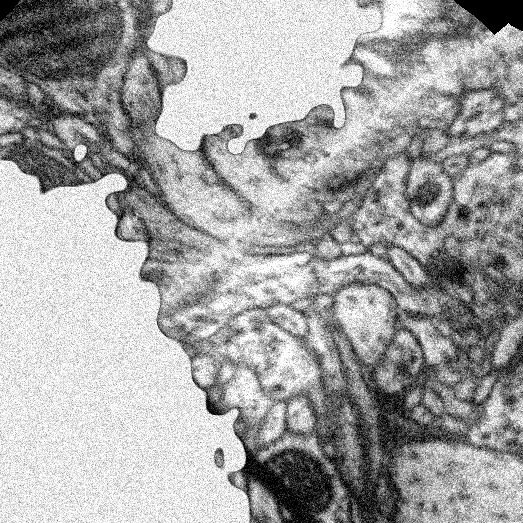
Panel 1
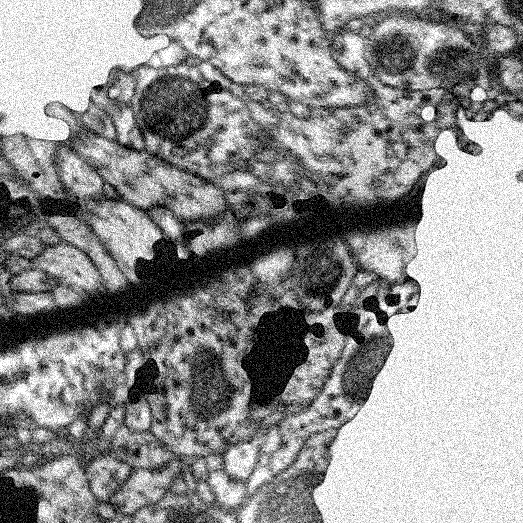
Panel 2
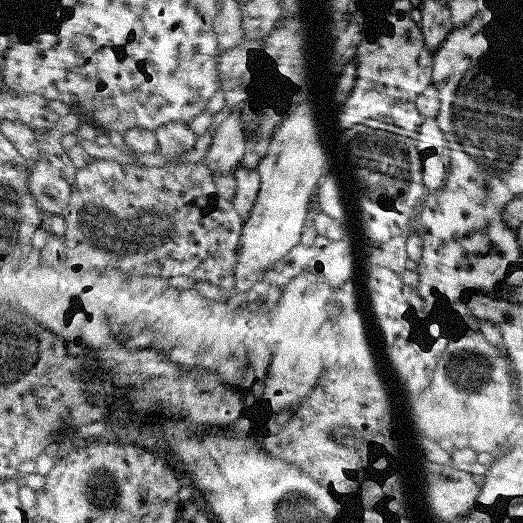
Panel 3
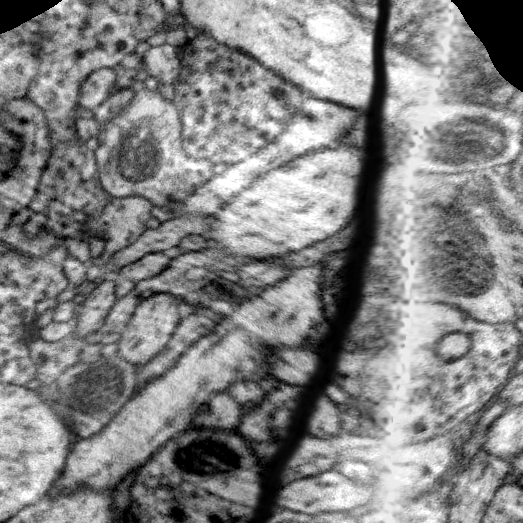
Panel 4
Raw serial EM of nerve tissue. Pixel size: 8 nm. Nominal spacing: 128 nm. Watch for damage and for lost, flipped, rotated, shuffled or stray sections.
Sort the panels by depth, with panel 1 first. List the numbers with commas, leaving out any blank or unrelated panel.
1, 4, 3, 2

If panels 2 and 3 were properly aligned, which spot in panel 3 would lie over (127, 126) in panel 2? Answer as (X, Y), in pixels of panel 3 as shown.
(351, 106)

